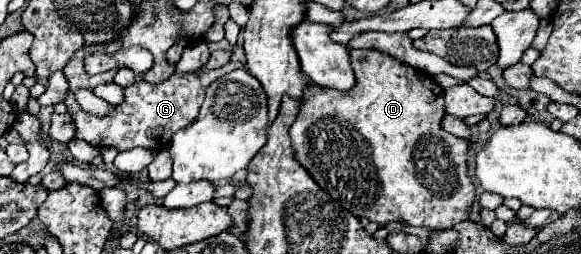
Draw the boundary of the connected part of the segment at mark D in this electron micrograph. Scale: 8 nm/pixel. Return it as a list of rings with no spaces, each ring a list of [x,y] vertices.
[[[350,50],[350,62],[354,68],[354,76],[356,76],[356,84],[346,90],[334,90],[334,88],[324,88],[318,86],[314,82],[308,82],[304,88],[304,96],[302,96],[302,106],[300,106],[300,114],[296,118],[296,122],[290,128],[290,138],[292,138],[292,146],[294,146],[294,158],[300,162],[300,166],[314,178],[314,182],[328,192],[344,210],[348,210],[350,214],[358,216],[358,218],[368,218],[380,226],[384,226],[386,222],[392,220],[406,220],[412,226],[430,226],[430,228],[452,228],[454,224],[458,224],[460,220],[468,218],[468,210],[470,204],[476,198],[476,190],[472,180],[466,174],[466,154],[468,154],[468,140],[464,138],[456,138],[450,132],[446,132],[442,128],[442,118],[444,118],[444,90],[432,80],[430,74],[422,74],[420,70],[398,62],[396,58],[378,52],[378,50]]]

